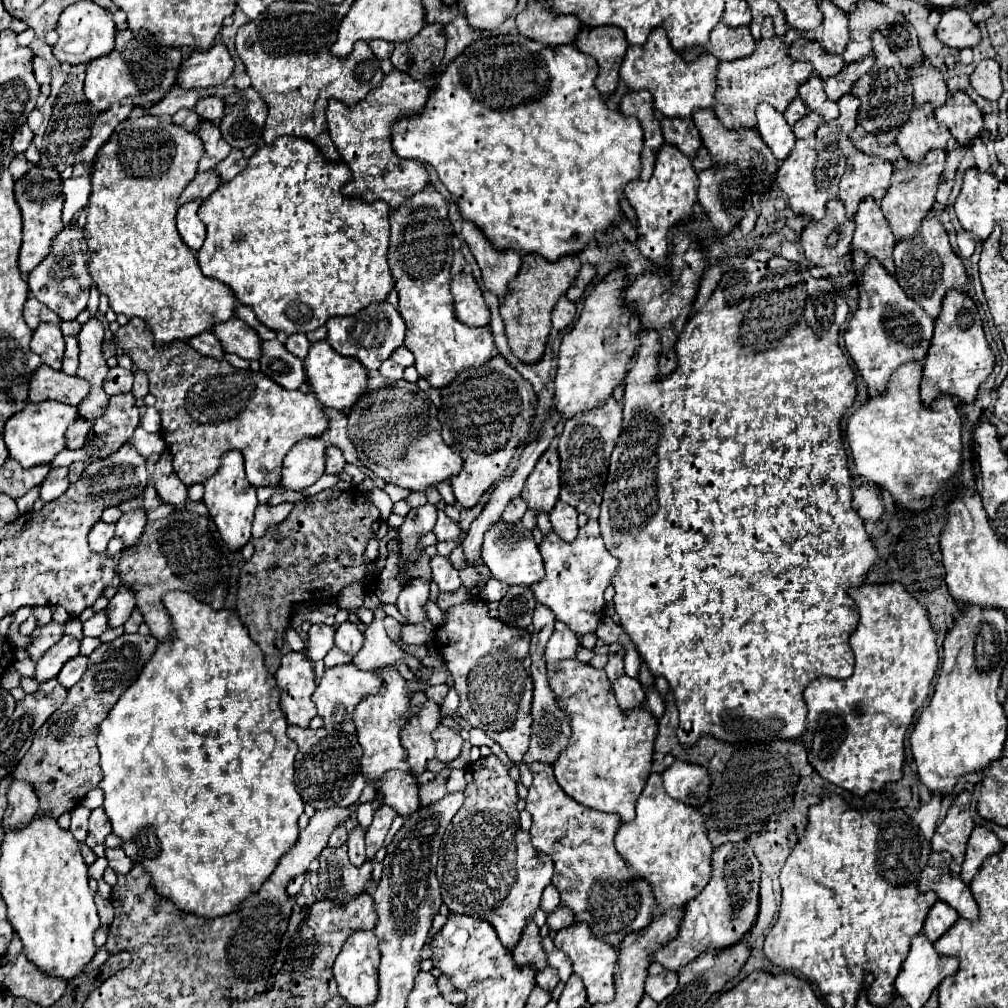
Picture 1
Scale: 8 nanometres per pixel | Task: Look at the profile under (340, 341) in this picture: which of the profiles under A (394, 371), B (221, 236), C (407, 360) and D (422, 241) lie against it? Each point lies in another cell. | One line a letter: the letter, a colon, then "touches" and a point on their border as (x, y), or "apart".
A: touches (383, 361)
B: touches (356, 313)
C: touches (396, 349)
D: touches (404, 322)

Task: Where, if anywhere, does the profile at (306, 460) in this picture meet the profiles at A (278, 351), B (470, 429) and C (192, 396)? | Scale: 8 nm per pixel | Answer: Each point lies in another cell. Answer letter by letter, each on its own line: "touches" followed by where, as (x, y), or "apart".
A: apart
B: apart
C: touches (290, 449)

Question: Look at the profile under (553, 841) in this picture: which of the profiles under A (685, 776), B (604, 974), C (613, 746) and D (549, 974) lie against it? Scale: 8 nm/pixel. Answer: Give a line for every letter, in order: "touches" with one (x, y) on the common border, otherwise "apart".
A: apart
B: touches (595, 935)
C: touches (578, 801)
D: apart

